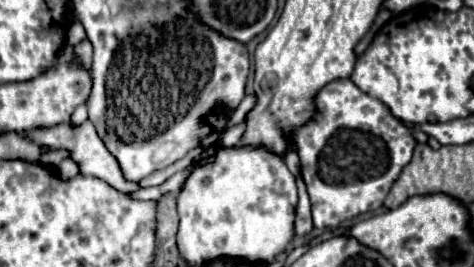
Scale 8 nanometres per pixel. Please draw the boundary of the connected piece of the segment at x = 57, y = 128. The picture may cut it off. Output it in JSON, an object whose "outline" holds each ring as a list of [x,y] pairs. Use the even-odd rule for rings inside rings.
{"outline":[[[84,121],[82,125],[70,125],[70,123],[60,123],[60,125],[54,125],[54,127],[38,127],[38,129],[32,129],[32,131],[26,131],[22,133],[24,139],[30,139],[34,141],[36,145],[40,147],[46,147],[50,151],[58,151],[58,149],[64,149],[70,153],[70,159],[78,163],[78,169],[80,169],[80,175],[90,175],[90,177],[98,177],[102,181],[106,181],[110,187],[122,191],[122,193],[132,193],[138,189],[136,183],[132,181],[126,181],[122,177],[122,171],[118,169],[118,163],[114,161],[114,157],[110,157],[110,151],[106,149],[106,145],[102,145],[102,139],[98,137],[94,125],[90,121]]]}

